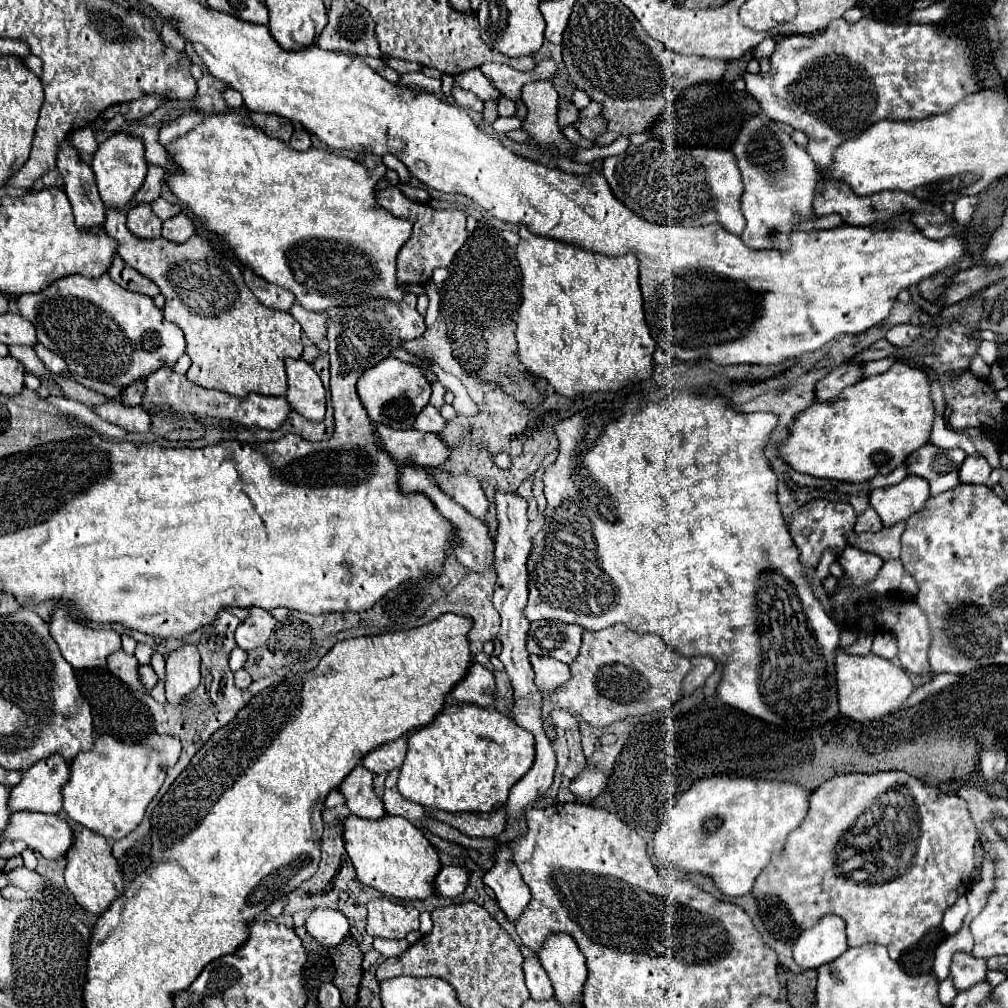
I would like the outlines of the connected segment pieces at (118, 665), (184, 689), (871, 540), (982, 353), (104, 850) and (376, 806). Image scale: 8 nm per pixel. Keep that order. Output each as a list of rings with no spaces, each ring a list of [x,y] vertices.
[[[115,651],[113,655],[109,655],[107,659],[107,669],[119,677],[123,683],[127,683],[131,689],[137,689],[137,691],[145,691],[143,685],[139,683],[139,677],[137,677],[137,659],[135,655],[127,655],[125,651]]]
[[[183,645],[171,651],[165,659],[167,681],[165,681],[165,695],[169,703],[181,703],[181,699],[191,693],[199,681],[199,651],[195,645]]]
[[[897,523],[893,527],[883,527],[877,533],[861,533],[861,535],[851,535],[849,545],[857,545],[863,551],[871,551],[879,555],[883,561],[899,559],[899,539],[905,529],[905,523]]]
[[[983,341],[981,343],[981,349],[979,349],[979,357],[985,361],[985,363],[995,363],[997,361],[997,343],[991,343],[991,341]]]
[[[69,823],[69,827],[73,827],[73,847],[69,847],[69,851],[65,853],[67,889],[85,911],[101,915],[123,893],[123,875],[107,839],[101,839],[101,835],[93,835],[93,831],[85,831],[85,827],[79,827],[75,823]]]
[[[363,765],[351,771],[351,775],[341,783],[339,791],[345,795],[347,807],[353,815],[365,819],[385,817],[385,807],[381,799],[373,793],[373,773]]]

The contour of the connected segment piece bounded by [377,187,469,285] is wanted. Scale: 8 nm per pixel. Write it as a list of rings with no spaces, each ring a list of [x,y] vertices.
[[[397,187],[379,191],[377,203],[385,207],[389,213],[405,217],[413,223],[413,235],[397,255],[397,281],[401,283],[419,283],[419,285],[429,283],[435,269],[449,268],[455,253],[469,237],[465,229],[465,213],[459,209],[433,209],[431,205],[415,203],[409,197],[405,197]]]

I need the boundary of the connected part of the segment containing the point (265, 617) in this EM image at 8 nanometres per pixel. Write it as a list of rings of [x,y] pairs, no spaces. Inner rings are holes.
[[[249,607],[249,617],[241,621],[241,625],[235,629],[235,641],[237,647],[251,651],[267,643],[271,631],[275,629],[277,621],[273,615],[259,607]]]

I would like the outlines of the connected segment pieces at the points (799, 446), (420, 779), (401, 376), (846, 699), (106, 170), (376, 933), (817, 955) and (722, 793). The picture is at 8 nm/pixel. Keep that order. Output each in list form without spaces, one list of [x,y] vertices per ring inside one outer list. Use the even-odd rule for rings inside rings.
[[[897,361],[889,371],[861,379],[859,383],[845,387],[843,397],[831,403],[815,401],[813,407],[801,411],[801,415],[797,415],[793,427],[789,429],[789,439],[785,439],[779,445],[779,457],[795,471],[811,477],[835,479],[845,483],[871,481],[875,475],[891,473],[913,451],[917,451],[921,445],[929,441],[933,417],[935,409],[929,393],[927,373],[919,367],[909,367],[909,363],[905,361]]]
[[[449,701],[445,711],[433,723],[409,737],[409,749],[399,769],[397,789],[405,799],[415,801],[425,809],[441,809],[447,813],[489,813],[505,805],[509,789],[523,779],[533,765],[533,755],[533,733],[519,727],[513,719],[497,713],[495,707],[485,709]]]
[[[387,357],[375,367],[367,369],[357,383],[357,393],[361,397],[361,403],[365,405],[369,417],[375,423],[393,427],[393,429],[411,429],[415,423],[415,417],[423,411],[423,407],[429,403],[431,397],[431,383],[423,377],[421,369],[403,363],[395,357]]]
[[[843,649],[835,655],[837,669],[837,697],[841,715],[855,721],[873,721],[883,715],[899,709],[903,701],[913,693],[913,683],[907,673],[893,665],[889,659],[881,659],[879,655],[847,655]]]
[[[115,133],[107,141],[103,141],[93,155],[91,169],[95,173],[95,181],[101,193],[101,199],[107,207],[125,209],[125,205],[133,199],[137,189],[143,185],[147,175],[147,161],[145,161],[145,145],[143,139],[131,137],[129,133]]]
[[[373,899],[367,903],[369,915],[367,915],[367,933],[371,937],[381,939],[405,939],[407,933],[419,929],[419,911],[415,907],[407,907],[403,903],[395,903],[391,899]]]
[[[825,915],[825,919],[819,919],[795,939],[793,959],[803,969],[817,969],[831,963],[847,949],[845,921],[837,919],[837,915]]]
[[[715,775],[701,779],[681,793],[673,807],[667,811],[667,819],[655,833],[655,855],[667,865],[689,871],[699,871],[713,877],[717,889],[727,897],[747,895],[757,875],[769,865],[773,855],[781,853],[787,835],[799,827],[807,815],[811,791],[791,781],[763,781],[755,777],[727,777]]]

